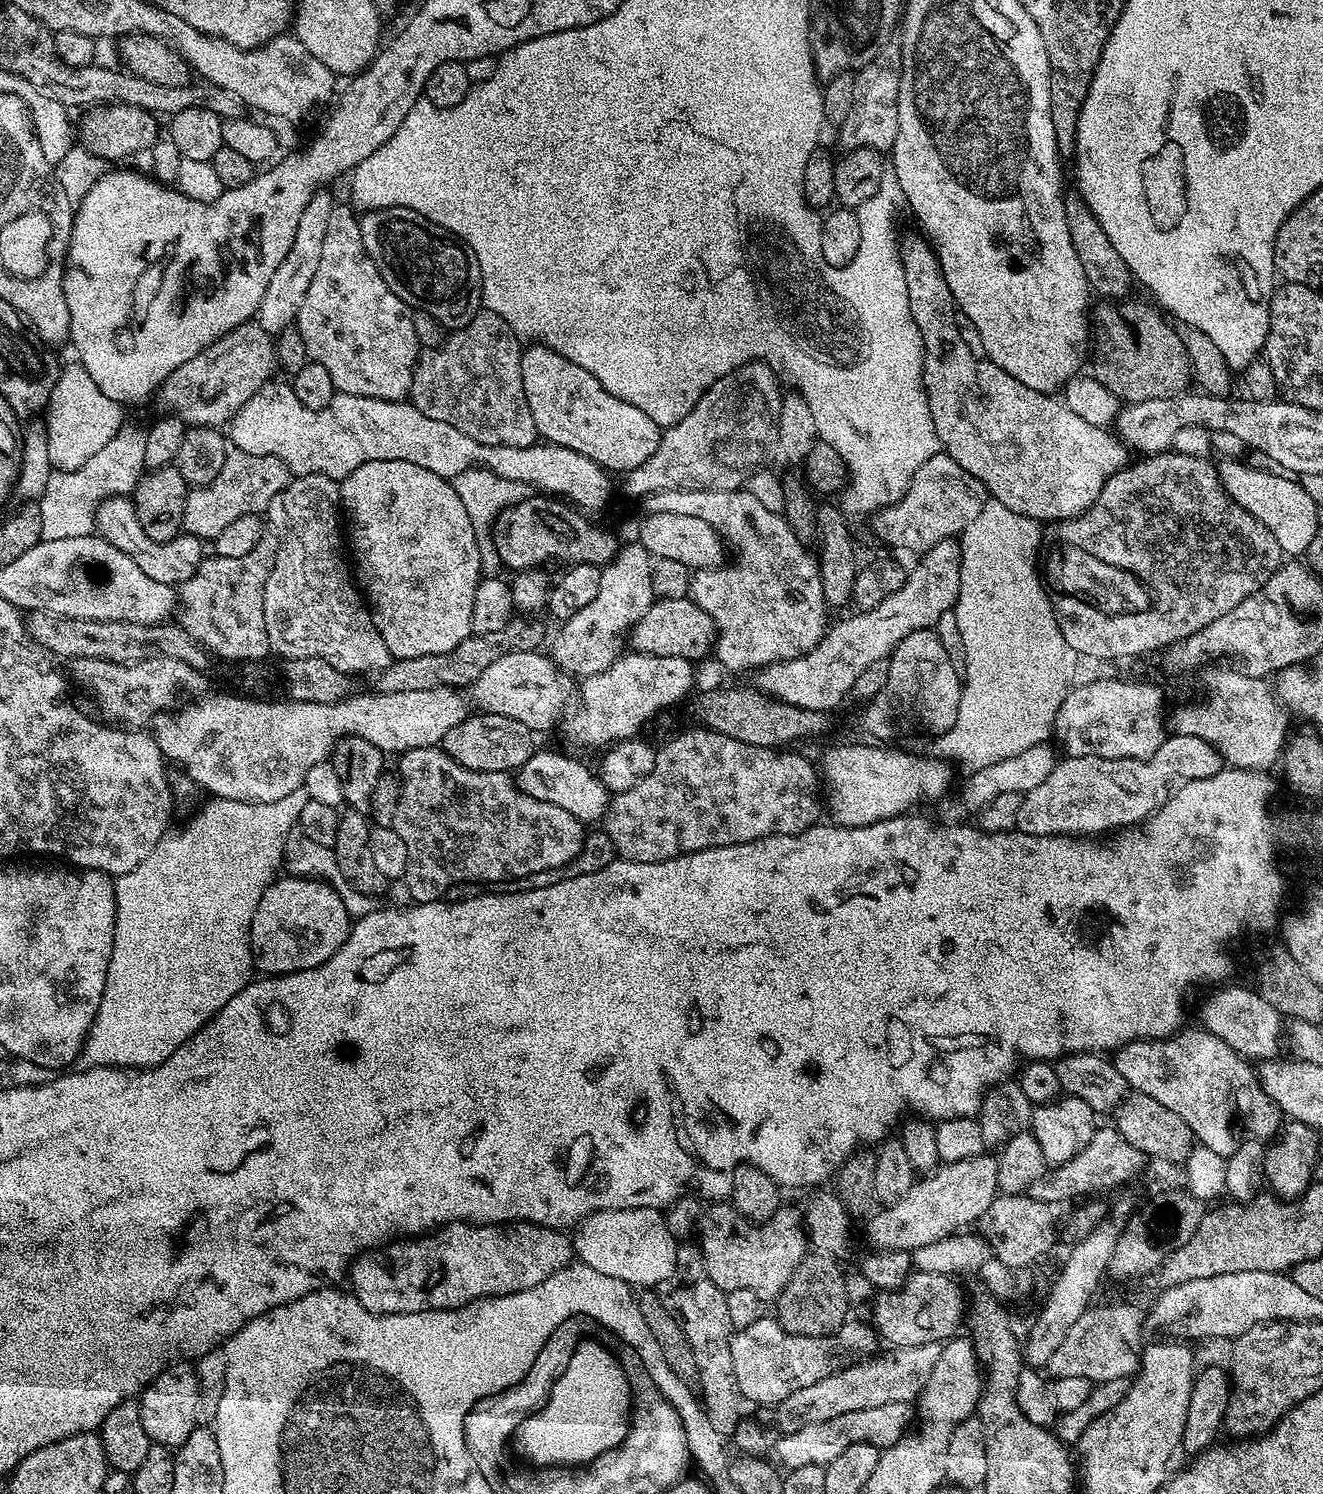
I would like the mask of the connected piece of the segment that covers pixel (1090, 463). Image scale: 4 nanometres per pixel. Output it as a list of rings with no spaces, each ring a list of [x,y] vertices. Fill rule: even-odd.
[[[919,239],[913,244],[907,245],[905,243],[903,245],[900,261],[906,274],[906,294],[908,295],[910,314],[914,318],[914,326],[918,326],[918,334],[924,347],[924,392],[928,395],[930,414],[934,422],[934,430],[940,439],[941,449],[947,452],[950,458],[954,458],[954,462],[958,462],[958,466],[962,466],[962,470],[966,470],[966,474],[978,478],[978,482],[982,482],[982,486],[988,491],[989,497],[1002,502],[1008,510],[1013,510],[1024,517],[1029,517],[1037,522],[1045,522],[1044,520],[1046,520],[1045,523],[1053,524],[1062,520],[1071,520],[1080,516],[1081,513],[1087,512],[1089,506],[1100,497],[1100,491],[1104,489],[1109,478],[1129,463],[1129,449],[1108,428],[1095,428],[1090,426],[1090,422],[1078,418],[1078,414],[1074,414],[1074,410],[1066,407],[1055,395],[1030,390],[1030,386],[1022,386],[1022,382],[1018,382],[1018,378],[1006,374],[1006,370],[1002,370],[991,360],[970,354],[970,346],[966,346],[966,342],[962,342],[962,334],[956,324],[958,309],[956,301],[952,298],[950,286],[942,274],[942,266],[927,239]]]

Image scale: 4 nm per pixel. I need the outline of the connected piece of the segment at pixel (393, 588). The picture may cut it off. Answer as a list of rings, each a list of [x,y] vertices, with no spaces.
[[[401,460],[366,462],[362,466],[358,466],[358,470],[351,472],[345,480],[339,481],[339,486],[343,511],[345,508],[349,518],[352,519],[350,552],[354,557],[355,567],[358,569],[358,580],[366,593],[367,603],[374,613],[376,628],[382,634],[382,642],[386,642],[389,654],[397,660],[422,658],[428,654],[446,654],[473,635],[474,596],[482,579],[480,547],[476,541],[476,531],[470,522],[470,514],[466,512],[462,498],[458,498],[455,487],[445,477],[434,474],[430,470],[422,470],[422,466],[414,466],[414,462],[402,462]]]

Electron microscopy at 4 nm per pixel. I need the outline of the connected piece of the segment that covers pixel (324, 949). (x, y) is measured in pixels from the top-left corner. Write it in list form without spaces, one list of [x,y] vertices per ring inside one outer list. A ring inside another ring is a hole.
[[[289,874],[284,878],[273,879],[264,891],[248,931],[253,965],[274,976],[320,967],[346,942],[350,931],[350,915],[331,884]]]

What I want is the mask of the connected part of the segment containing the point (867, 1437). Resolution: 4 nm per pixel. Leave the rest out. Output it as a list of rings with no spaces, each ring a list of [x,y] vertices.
[[[908,1404],[870,1406],[870,1410],[856,1410],[854,1414],[842,1414],[826,1422],[805,1422],[793,1427],[793,1432],[786,1433],[777,1444],[775,1441],[775,1463],[788,1472],[799,1470],[802,1466],[818,1466],[825,1469],[830,1462],[841,1457],[855,1444],[869,1444],[881,1450],[893,1448],[909,1431],[908,1423],[911,1422],[912,1416],[914,1420],[913,1409],[912,1412],[910,1409]]]

